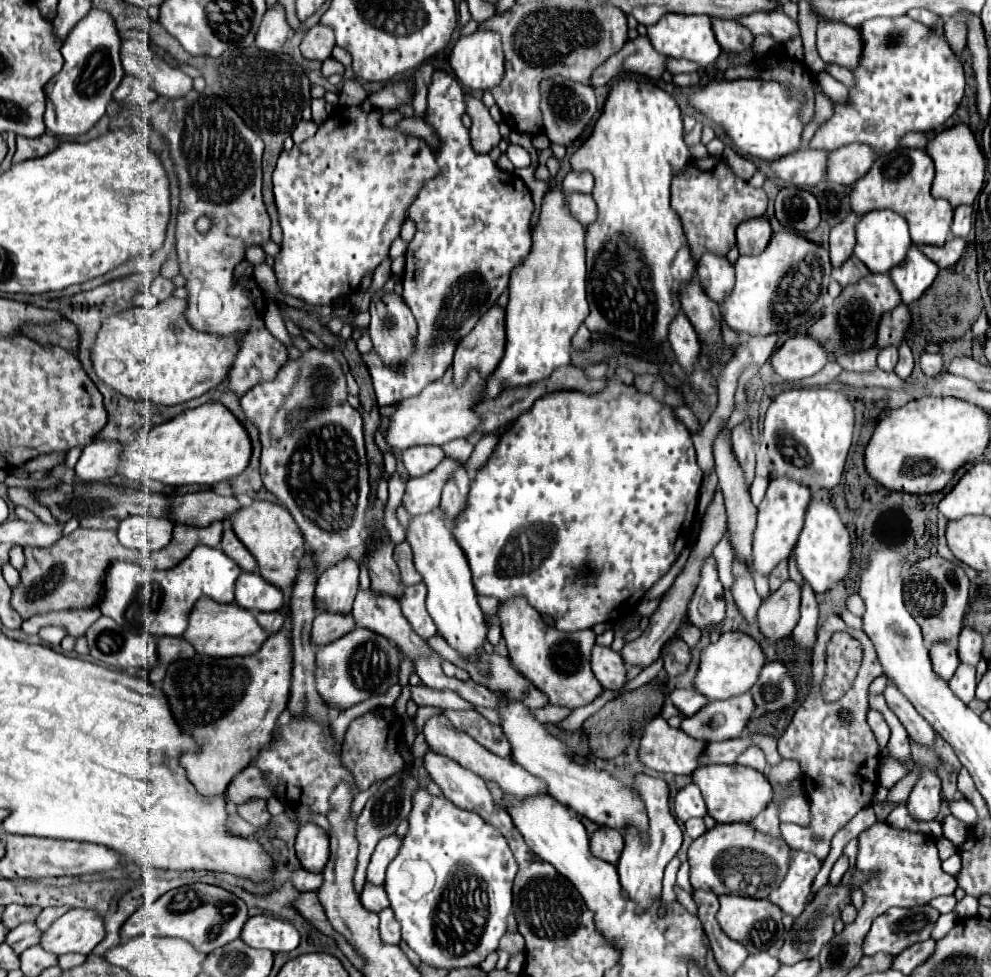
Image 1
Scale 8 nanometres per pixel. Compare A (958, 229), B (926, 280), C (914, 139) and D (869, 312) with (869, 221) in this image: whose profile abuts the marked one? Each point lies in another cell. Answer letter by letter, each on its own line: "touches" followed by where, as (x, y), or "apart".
A: apart
B: touches (903, 259)
C: apart
D: touches (879, 273)

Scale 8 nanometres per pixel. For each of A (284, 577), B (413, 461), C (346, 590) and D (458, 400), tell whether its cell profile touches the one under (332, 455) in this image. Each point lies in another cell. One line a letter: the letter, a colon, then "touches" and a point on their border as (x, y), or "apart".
A: touches (294, 521)
B: apart
C: touches (334, 564)
D: apart

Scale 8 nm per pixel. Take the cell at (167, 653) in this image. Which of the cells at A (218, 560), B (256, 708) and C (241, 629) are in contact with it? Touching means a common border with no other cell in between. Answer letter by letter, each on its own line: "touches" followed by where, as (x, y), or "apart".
A: touches (170, 635)
B: touches (181, 659)
C: touches (191, 643)

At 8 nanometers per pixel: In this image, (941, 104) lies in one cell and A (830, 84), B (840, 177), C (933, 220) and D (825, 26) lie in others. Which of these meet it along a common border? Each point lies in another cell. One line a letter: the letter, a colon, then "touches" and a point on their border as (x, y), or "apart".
A: touches (841, 101)
B: touches (856, 142)
C: touches (890, 151)
D: touches (861, 49)

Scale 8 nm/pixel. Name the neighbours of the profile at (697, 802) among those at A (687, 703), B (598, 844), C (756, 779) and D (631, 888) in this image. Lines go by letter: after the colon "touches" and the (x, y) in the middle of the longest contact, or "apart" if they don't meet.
A: apart
B: apart
C: touches (702, 796)
D: touches (672, 810)

